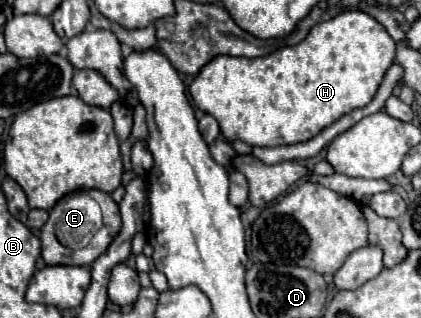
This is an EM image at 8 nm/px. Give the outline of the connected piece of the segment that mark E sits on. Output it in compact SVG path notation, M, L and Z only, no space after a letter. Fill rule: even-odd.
M83 190L83 192L68 194L66 198L59 200L51 211L46 224L40 230L42 258L48 266L56 266L56 264L90 266L110 246L110 242L114 240L114 236L120 232L120 226L122 226L118 204L110 198L110 194L100 192L100 190ZM100 208L102 208L102 214L100 214ZM78 248L82 248L82 250L78 250Z

